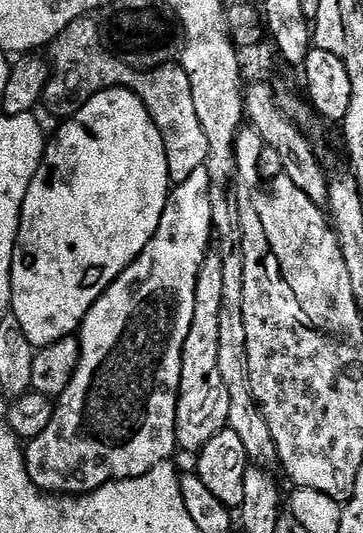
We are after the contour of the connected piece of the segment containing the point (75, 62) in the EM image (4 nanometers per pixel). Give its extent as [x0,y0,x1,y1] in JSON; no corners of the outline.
[44,16,209,185]

